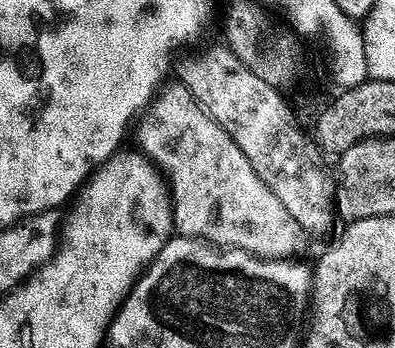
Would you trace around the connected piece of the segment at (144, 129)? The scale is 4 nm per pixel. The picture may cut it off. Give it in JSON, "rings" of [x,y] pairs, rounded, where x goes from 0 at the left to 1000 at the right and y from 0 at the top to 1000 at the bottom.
{"rings":[[[458,239],[413,241],[347,339],[349,417],[380,457],[430,483],[446,557],[441,649],[466,681],[509,687],[565,716],[615,716],[676,750],[752,741],[775,704],[775,661],[739,629],[719,583],[678,549],[678,526],[638,491],[638,468]]]}

